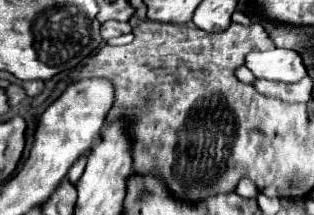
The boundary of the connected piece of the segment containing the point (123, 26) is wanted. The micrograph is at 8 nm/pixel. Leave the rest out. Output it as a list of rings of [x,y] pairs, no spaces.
[[[105,21],[105,23],[101,23],[101,37],[105,41],[111,39],[111,37],[119,37],[123,33],[131,33],[129,23],[121,23],[121,21]]]

